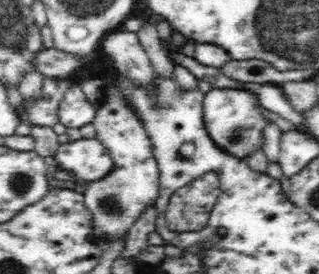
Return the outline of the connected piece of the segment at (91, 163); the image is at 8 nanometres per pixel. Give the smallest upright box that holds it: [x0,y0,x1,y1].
[54,138,114,183]

